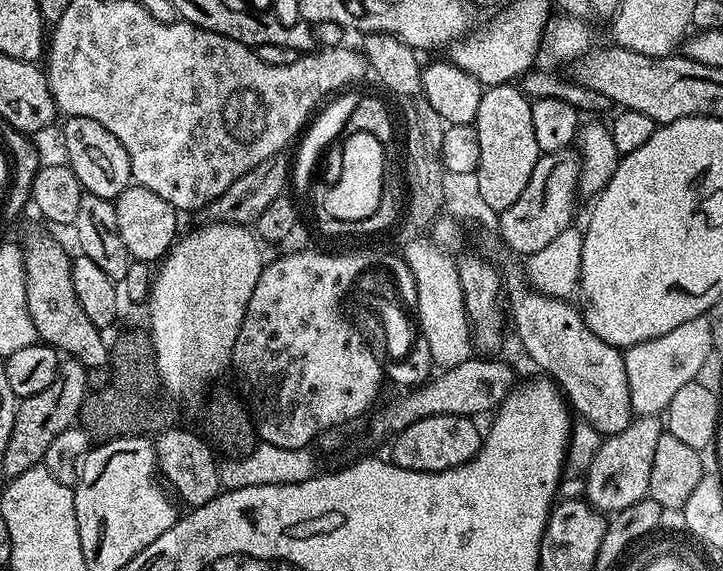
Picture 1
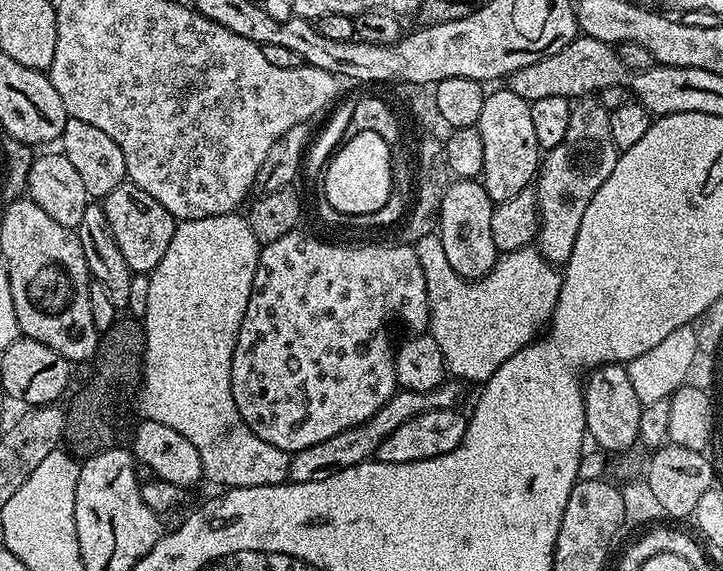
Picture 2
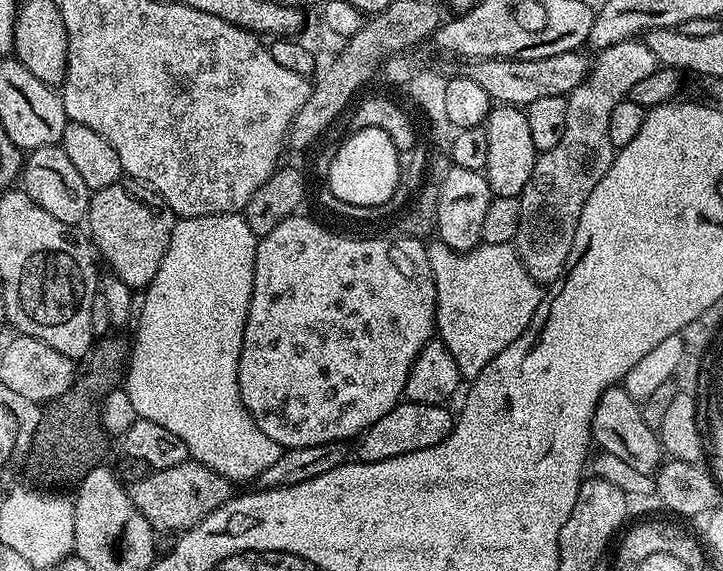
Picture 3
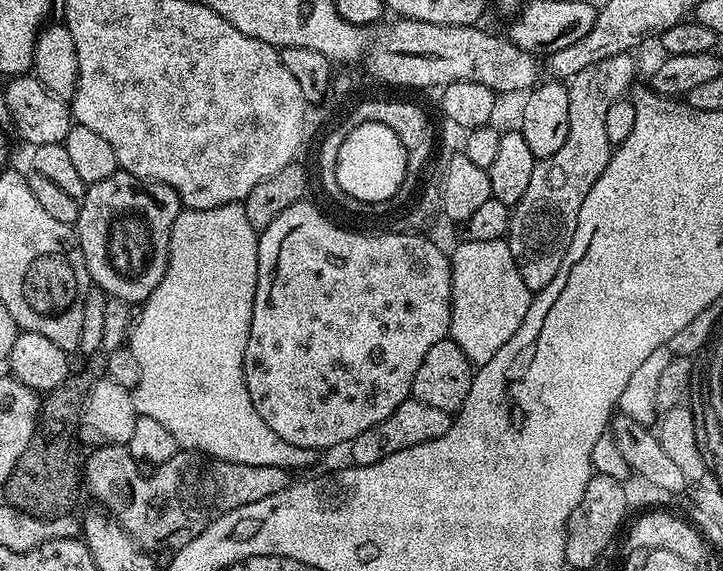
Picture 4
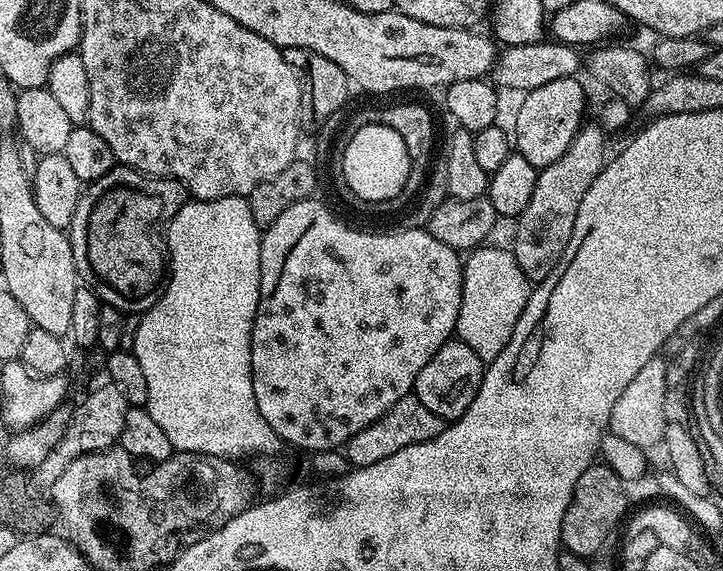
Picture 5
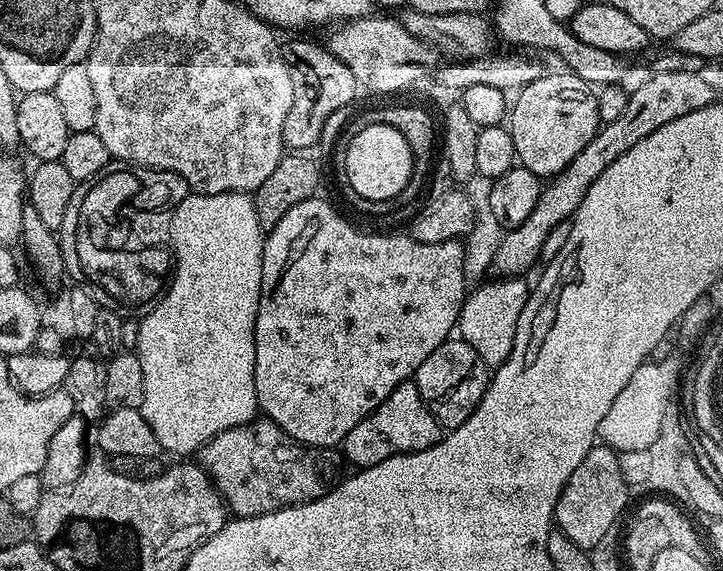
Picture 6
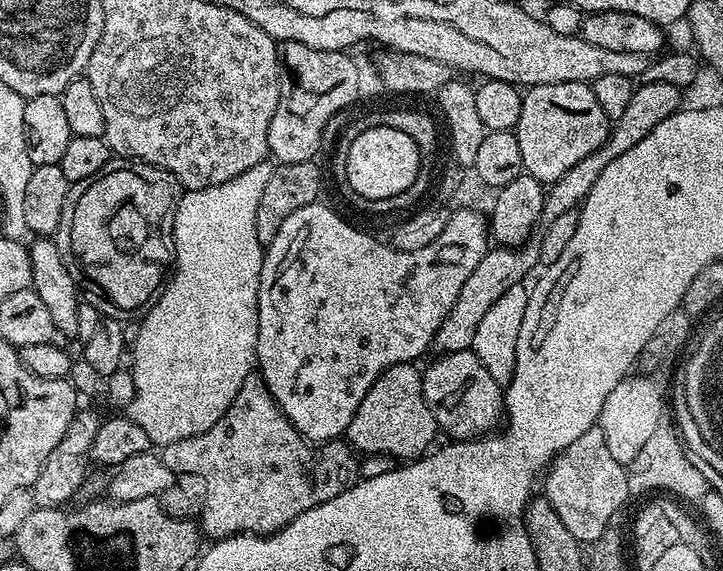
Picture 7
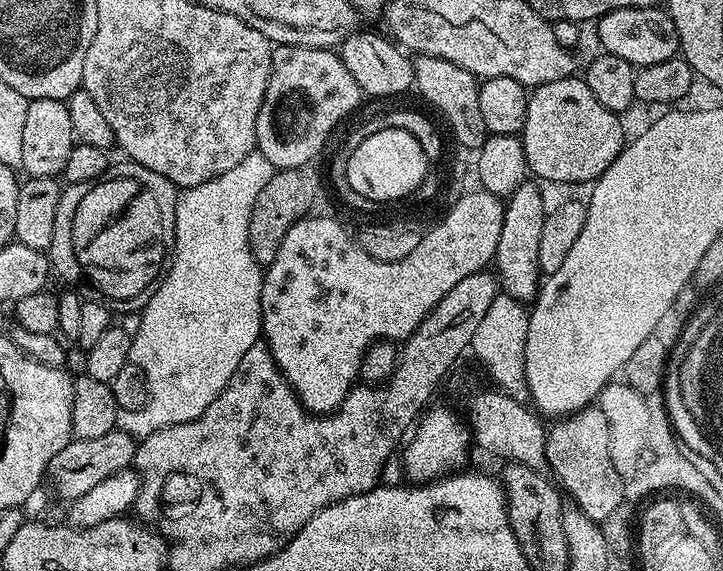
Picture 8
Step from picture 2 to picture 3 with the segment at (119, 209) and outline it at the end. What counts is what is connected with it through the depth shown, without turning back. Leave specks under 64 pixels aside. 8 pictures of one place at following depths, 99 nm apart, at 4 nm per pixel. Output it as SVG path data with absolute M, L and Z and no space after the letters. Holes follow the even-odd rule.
M121 178L92 192L86 228L92 231L90 240L99 259L108 263L107 271L129 284L133 290L144 290L154 274L158 274L177 219L176 213L166 206L154 189L138 180Z

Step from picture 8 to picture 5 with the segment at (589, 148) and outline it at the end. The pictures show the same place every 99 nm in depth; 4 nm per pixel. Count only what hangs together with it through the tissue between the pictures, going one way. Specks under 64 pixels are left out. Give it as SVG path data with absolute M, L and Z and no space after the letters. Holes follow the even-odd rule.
M558 78L558 82L546 82L546 86L538 86L534 89L533 92L527 93L523 97L524 100L520 104L520 109L516 112L516 136L514 132L514 144L515 147L519 150L521 155L524 155L537 170L542 168L548 168L554 162L558 162L560 158L567 152L567 148L571 146L572 140L575 138L576 133L580 131L582 125L585 123L584 119L584 88L579 84L579 79L576 78Z

